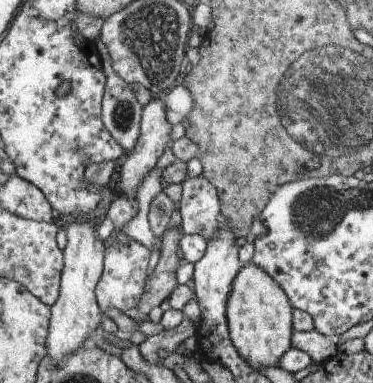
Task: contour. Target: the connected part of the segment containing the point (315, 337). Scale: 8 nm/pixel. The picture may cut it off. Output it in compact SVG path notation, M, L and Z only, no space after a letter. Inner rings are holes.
M315 329L308 332L294 331L291 335L291 348L308 354L312 364L320 364L338 354L335 340L321 336Z

